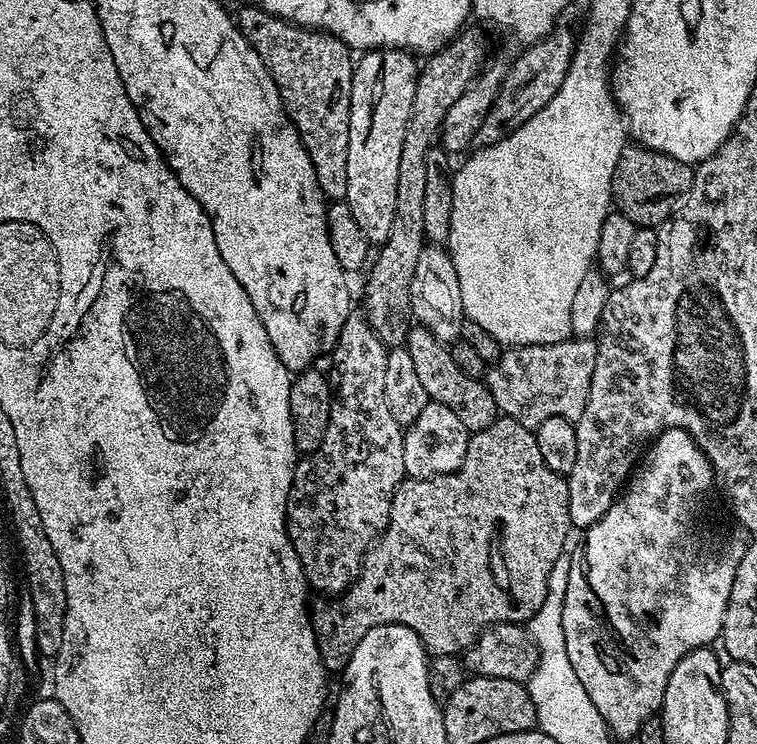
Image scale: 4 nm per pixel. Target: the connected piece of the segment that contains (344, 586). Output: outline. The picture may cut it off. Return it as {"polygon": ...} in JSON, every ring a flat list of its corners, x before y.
{"polygon":[[349,315,330,352,330,357,332,356,333,360,332,372,330,371,332,405,328,415,326,434,322,438,320,445,316,447,315,452,311,453,307,458,301,459,292,473,292,485,290,486,288,505,286,506,288,537,300,559,305,581,311,587,313,584,320,591,317,593,320,594,342,594,356,581,356,577,360,575,360,565,364,563,364,553,368,551,370,545,377,539,378,534,384,531,384,525,389,523,392,515,392,499,396,493,396,488,400,485,400,481,405,479,406,476,404,470,404,432,402,431,402,426,394,418,394,414,390,414,390,406,386,406,386,394,384,393,388,353,389,349,384,341,378,338,378,334,374,329,368,327,368,321,363,315]]}

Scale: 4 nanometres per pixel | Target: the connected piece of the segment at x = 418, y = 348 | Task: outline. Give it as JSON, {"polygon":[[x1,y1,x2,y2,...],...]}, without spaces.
{"polygon":[[412,326,408,329,406,347,410,359,414,362,414,371,422,381,422,390,426,390,429,401,450,406,454,414,458,414,458,422,466,426,469,433,481,432,498,419,496,397,484,385,484,382,470,378,458,370,451,351,446,347,445,341,439,340,428,328]]}

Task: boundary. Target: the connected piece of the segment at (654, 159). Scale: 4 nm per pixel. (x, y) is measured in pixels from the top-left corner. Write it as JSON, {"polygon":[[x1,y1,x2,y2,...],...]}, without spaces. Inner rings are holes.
{"polygon":[[635,142,625,147,612,179,612,199,626,218,642,228,656,228,677,211,690,187,689,165]]}

